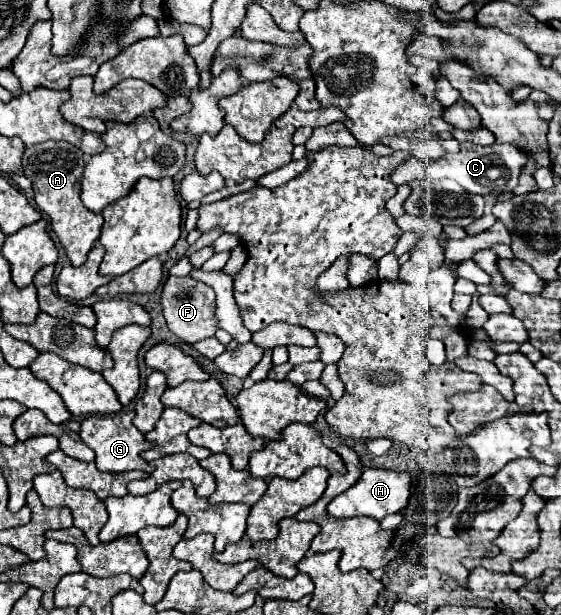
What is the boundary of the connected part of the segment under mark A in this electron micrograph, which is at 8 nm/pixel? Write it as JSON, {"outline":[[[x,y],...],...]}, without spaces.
{"outline":[[[44,141],[38,145],[26,147],[22,157],[22,167],[26,177],[32,181],[34,201],[38,209],[50,219],[50,227],[56,233],[72,265],[80,267],[102,229],[102,215],[92,213],[80,201],[84,153],[78,147],[64,141]]]}

